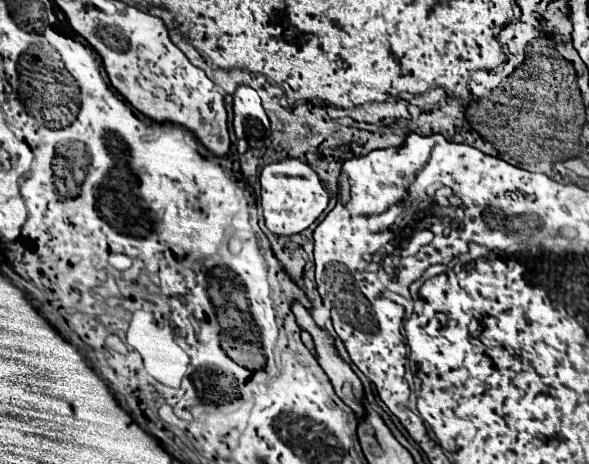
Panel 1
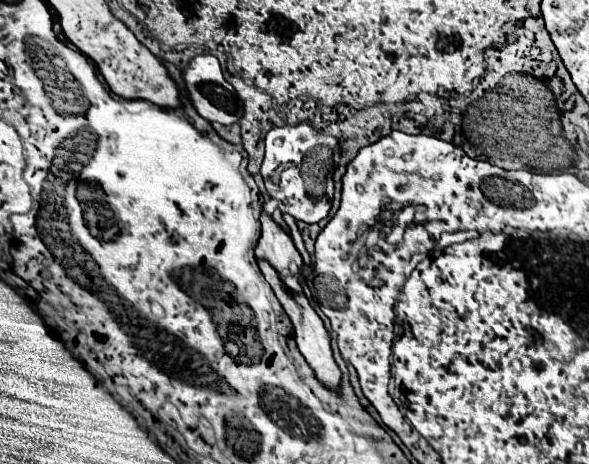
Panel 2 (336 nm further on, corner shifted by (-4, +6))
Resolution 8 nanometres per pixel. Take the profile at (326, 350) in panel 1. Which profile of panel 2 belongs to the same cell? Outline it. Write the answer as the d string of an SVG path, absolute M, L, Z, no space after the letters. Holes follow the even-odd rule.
M261 213L261 237L255 247L255 257L269 261L279 273L281 281L295 293L301 293L299 277L303 267L303 257L295 249L293 239L285 233L269 213Z

